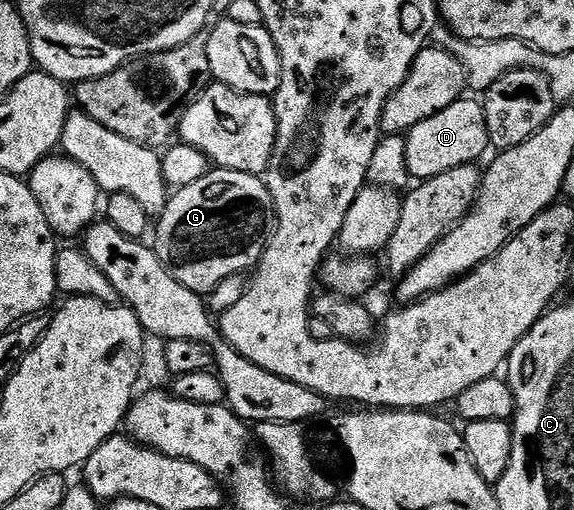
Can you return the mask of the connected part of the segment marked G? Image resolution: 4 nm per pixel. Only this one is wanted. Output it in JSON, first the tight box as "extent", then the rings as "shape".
{"extent":[154,168,276,295],"shape":[[[213,168],[202,179],[183,185],[168,198],[168,206],[160,214],[154,225],[154,248],[158,259],[190,291],[201,295],[211,294],[222,279],[230,275],[247,274],[253,267],[261,264],[268,238],[276,227],[276,208],[268,190],[267,180],[254,173],[243,173],[233,169]]]}

